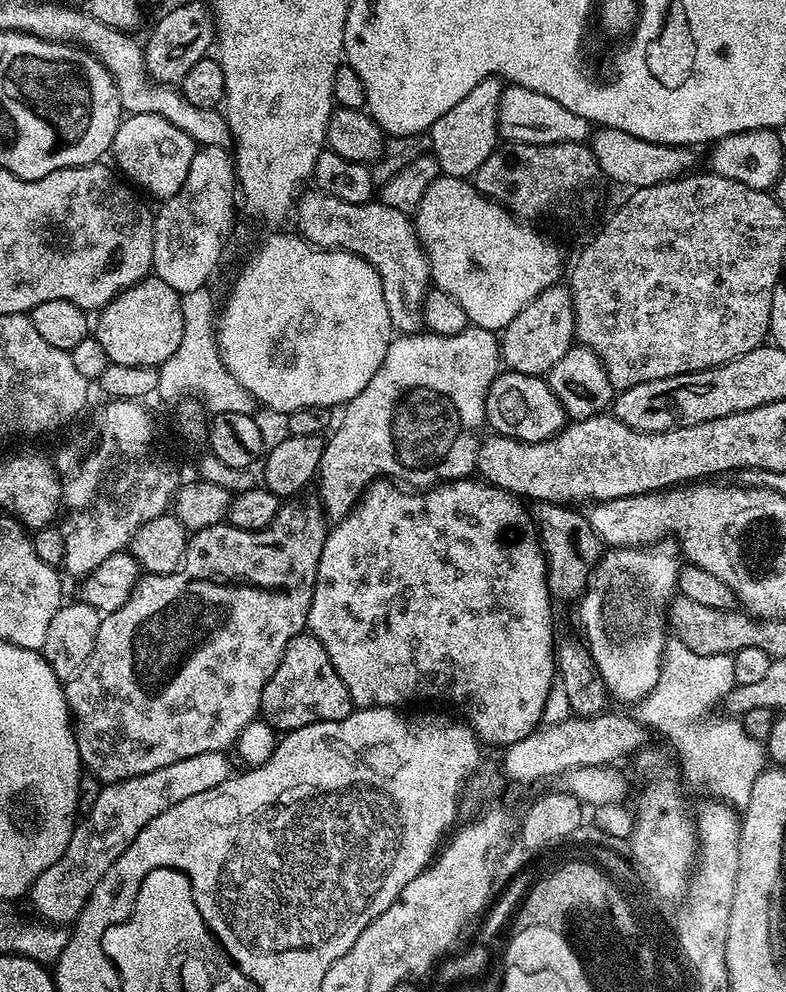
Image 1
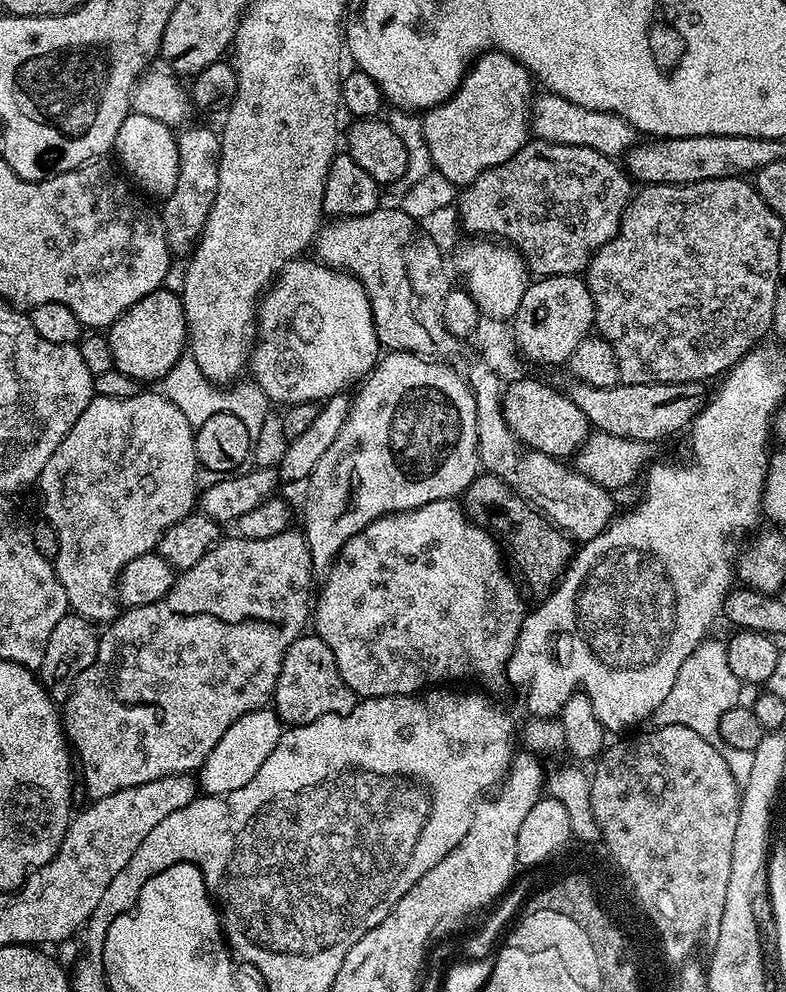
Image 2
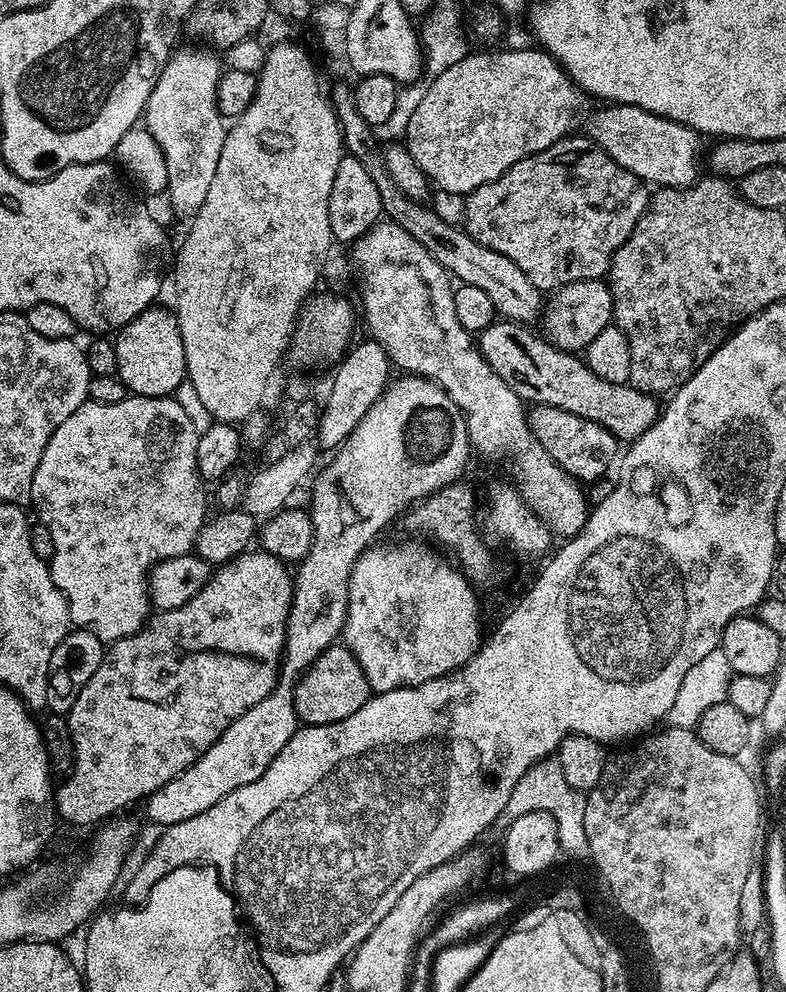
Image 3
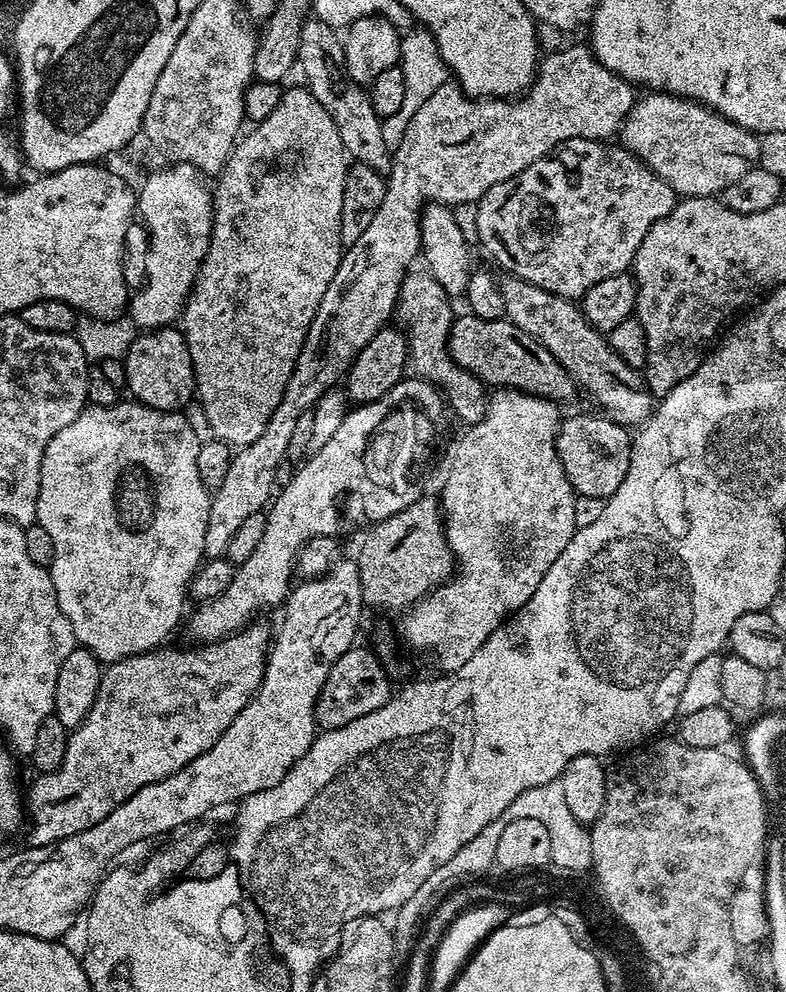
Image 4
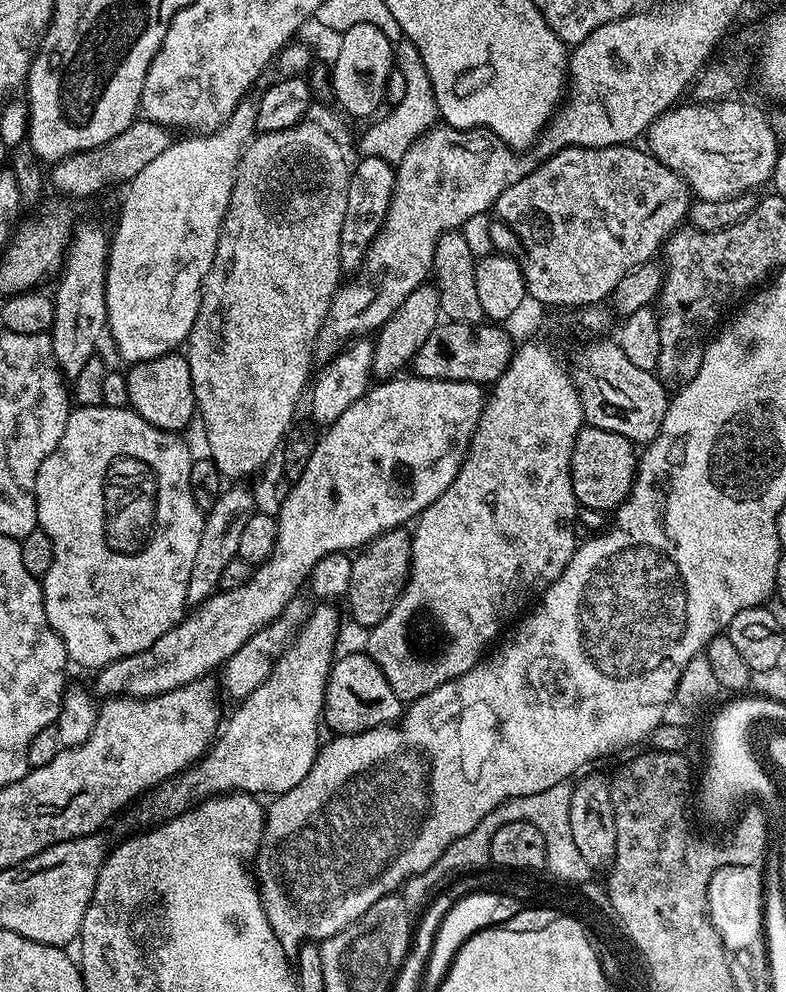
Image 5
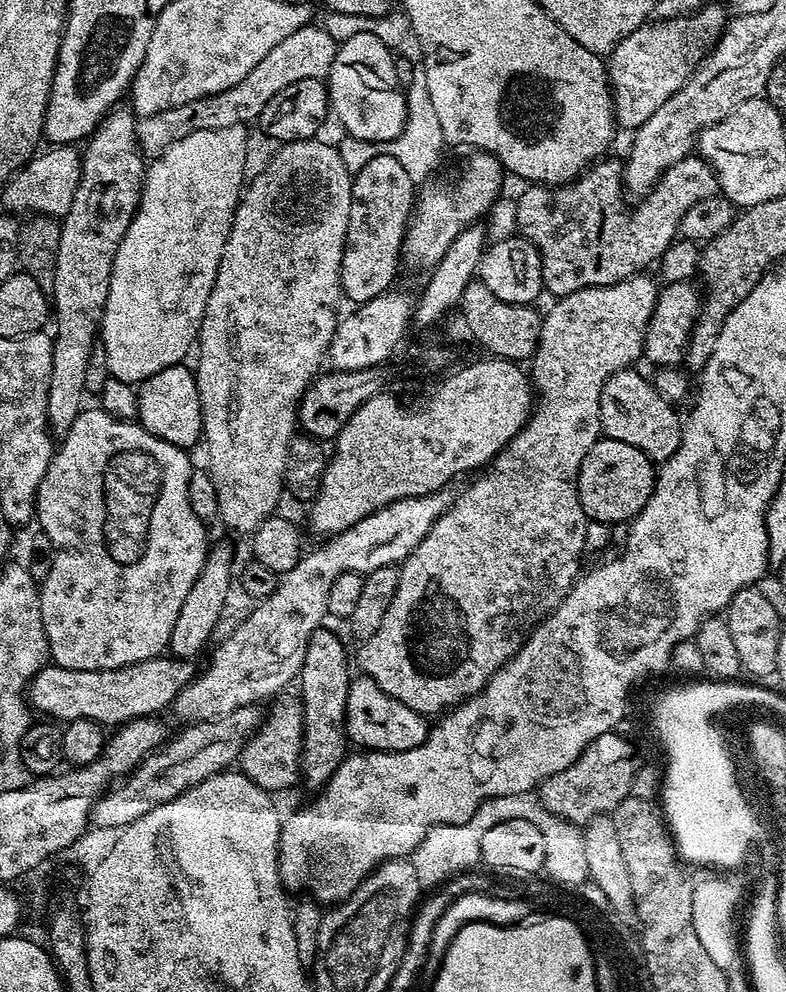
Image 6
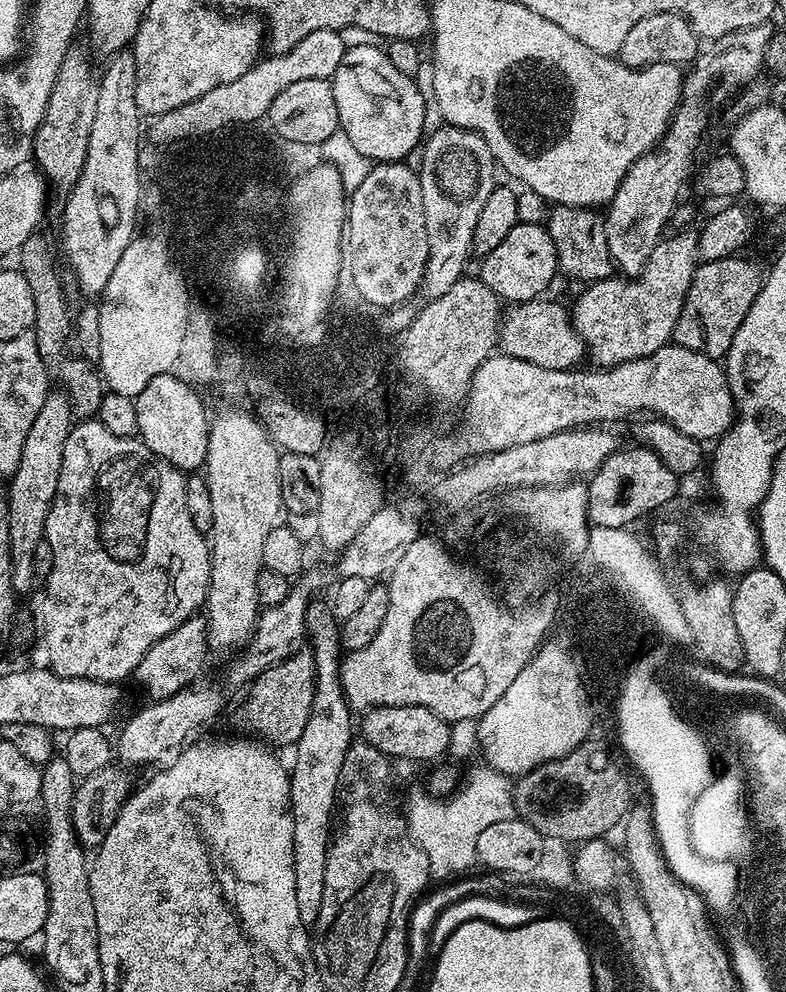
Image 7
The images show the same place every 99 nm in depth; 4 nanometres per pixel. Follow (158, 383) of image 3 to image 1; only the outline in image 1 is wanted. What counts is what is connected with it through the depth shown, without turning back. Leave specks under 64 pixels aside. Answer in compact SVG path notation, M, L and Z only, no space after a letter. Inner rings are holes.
M149 274L99 309L94 320L94 335L98 342L102 342L111 363L156 368L166 362L182 342L181 293L166 286L166 282L156 275Z

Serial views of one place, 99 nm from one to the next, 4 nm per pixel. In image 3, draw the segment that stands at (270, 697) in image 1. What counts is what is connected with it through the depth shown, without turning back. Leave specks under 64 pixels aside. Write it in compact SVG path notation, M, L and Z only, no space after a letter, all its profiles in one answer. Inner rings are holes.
M337 642L326 649L296 683L294 706L297 721L304 726L342 722L342 718L350 718L350 714L362 710L369 695L366 674L362 666L358 666L358 658L354 658L354 654L343 643Z

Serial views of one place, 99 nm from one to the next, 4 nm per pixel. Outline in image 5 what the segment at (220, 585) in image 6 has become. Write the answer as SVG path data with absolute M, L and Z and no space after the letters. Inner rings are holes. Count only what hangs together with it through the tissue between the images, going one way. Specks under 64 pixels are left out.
M232 488L221 491L218 502L207 509L202 542L198 546L198 558L194 558L194 570L190 570L190 582L186 586L188 604L195 606L204 600L209 600L220 588L222 570L226 570L231 560L240 554L242 530L246 530L246 522L250 522L252 513L257 511L258 504L248 488Z

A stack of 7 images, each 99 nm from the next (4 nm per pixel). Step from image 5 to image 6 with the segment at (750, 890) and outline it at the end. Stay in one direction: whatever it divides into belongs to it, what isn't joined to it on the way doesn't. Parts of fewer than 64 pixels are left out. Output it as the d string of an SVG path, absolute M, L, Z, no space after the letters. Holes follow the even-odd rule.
M710 866L697 869L692 883L692 901L694 902L694 928L699 941L706 948L718 968L723 972L738 970L742 967L738 960L738 936L736 934L736 916L744 896L744 880L739 873L727 872Z

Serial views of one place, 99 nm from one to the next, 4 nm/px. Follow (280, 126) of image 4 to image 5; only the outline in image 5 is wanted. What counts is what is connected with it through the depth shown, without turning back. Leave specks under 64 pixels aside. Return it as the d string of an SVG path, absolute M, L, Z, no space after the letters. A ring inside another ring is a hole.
M301 122L293 128L277 132L260 132L240 157L240 165L236 171L236 181L232 197L228 203L228 213L224 219L224 229L220 232L218 250L212 263L210 274L204 280L204 293L200 299L198 318L190 330L186 341L186 355L190 366L190 378L194 386L194 398L199 419L204 419L204 436L208 439L207 455L215 462L221 477L248 476L256 472L272 455L281 451L284 435L293 427L292 415L296 412L296 403L300 395L305 395L314 372L312 347L316 341L318 330L324 325L332 299L342 283L340 267L340 239L342 238L342 218L346 218L346 194L348 193L348 177L350 160L344 157L340 144L320 124Z

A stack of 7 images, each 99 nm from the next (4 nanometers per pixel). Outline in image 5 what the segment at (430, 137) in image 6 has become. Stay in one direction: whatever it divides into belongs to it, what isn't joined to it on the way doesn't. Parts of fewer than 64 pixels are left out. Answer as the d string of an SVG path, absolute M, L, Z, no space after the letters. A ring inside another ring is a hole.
M407 40L399 41L394 48L394 66L405 76L406 93L402 102L393 105L386 116L381 115L362 136L358 146L363 156L378 157L395 166L400 163L414 141L435 125L438 118L437 102L425 63L417 47Z

